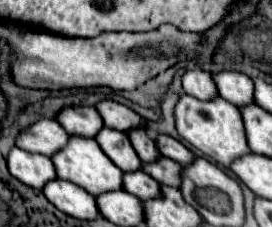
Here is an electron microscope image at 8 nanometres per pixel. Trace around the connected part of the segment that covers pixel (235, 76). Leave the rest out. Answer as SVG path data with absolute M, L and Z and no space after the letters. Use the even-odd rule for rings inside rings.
M216 71L212 73L212 81L216 83L218 95L234 105L254 103L254 85L248 75L242 71Z

